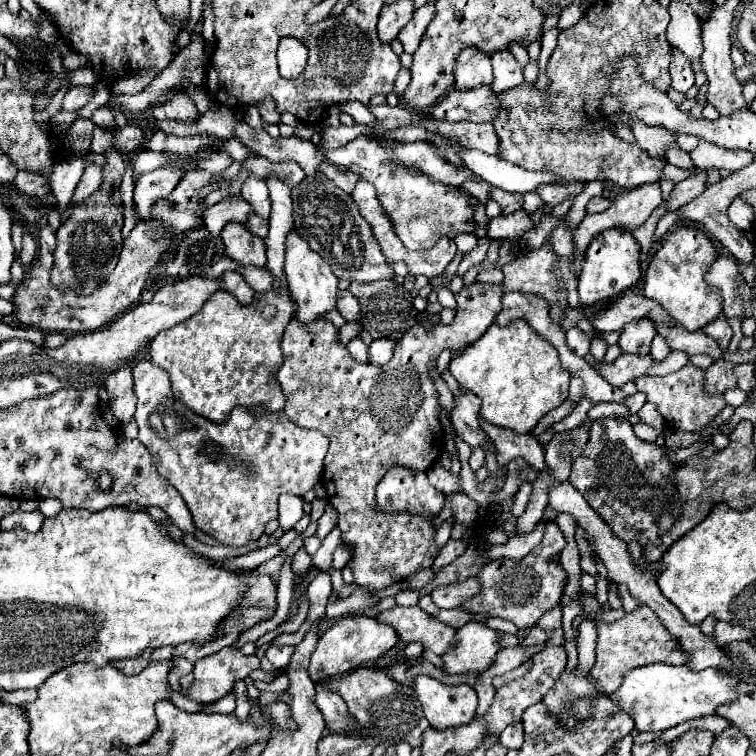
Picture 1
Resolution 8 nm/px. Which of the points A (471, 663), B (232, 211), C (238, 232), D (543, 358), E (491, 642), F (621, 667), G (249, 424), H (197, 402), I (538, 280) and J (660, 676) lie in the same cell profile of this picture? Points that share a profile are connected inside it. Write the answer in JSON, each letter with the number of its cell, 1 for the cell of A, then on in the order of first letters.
{"A":1,"B":2,"C":3,"D":4,"E":1,"F":5,"G":6,"H":7,"I":8,"J":9}

